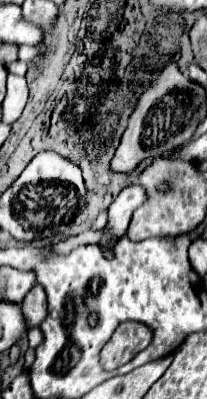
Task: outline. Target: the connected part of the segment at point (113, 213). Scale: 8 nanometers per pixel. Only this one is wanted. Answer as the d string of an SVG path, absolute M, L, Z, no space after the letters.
M130 185L130 187L124 187L116 197L116 201L108 207L108 227L114 235L108 241L100 241L100 245L106 247L108 255L112 255L110 247L114 245L114 239L128 229L128 221L132 213L136 211L136 207L144 203L144 199L148 199L148 191L144 191L144 187L140 185Z

